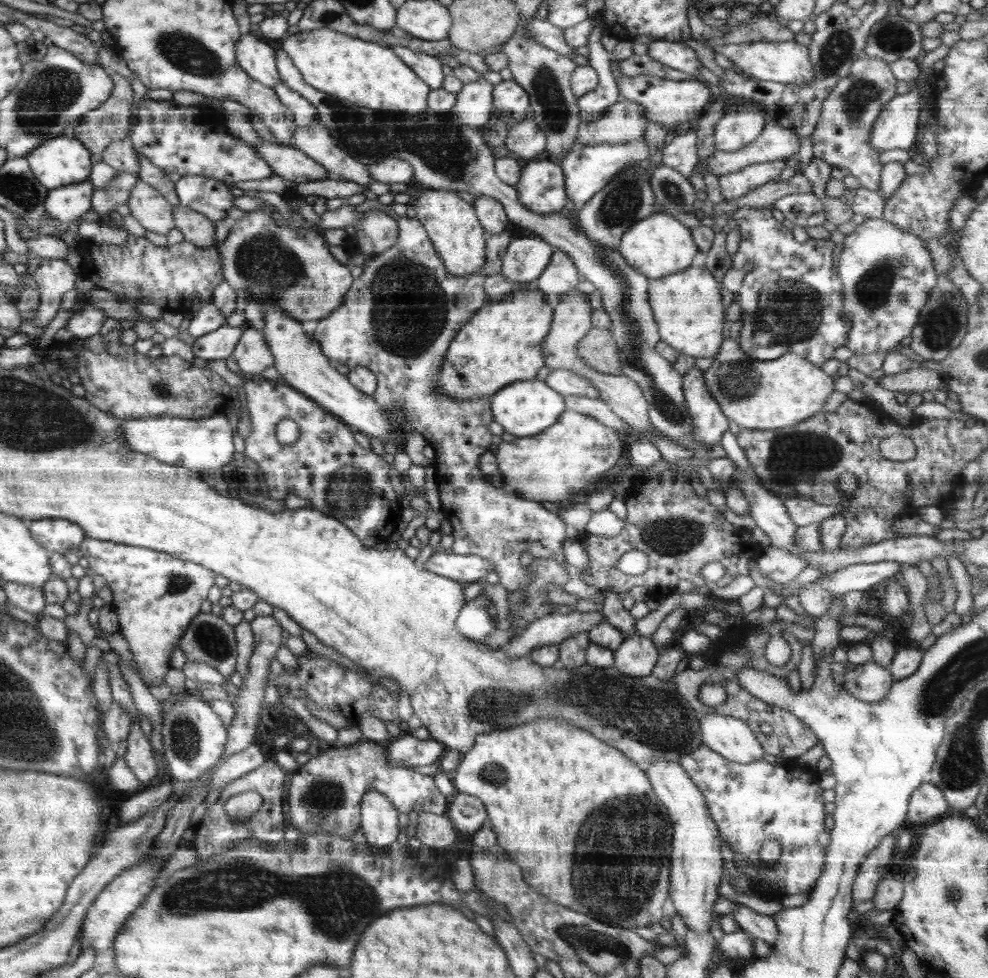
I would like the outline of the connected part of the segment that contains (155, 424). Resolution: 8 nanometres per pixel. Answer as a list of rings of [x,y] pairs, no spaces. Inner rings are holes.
[[[224,414],[206,419],[186,419],[176,416],[152,416],[123,420],[124,440],[134,452],[144,452],[169,465],[178,465],[198,474],[219,471],[237,457],[232,443],[234,432]]]

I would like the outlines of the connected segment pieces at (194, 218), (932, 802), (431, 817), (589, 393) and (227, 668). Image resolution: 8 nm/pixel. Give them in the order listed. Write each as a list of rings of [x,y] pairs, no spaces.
[[[180,204],[173,210],[174,227],[184,234],[186,241],[199,247],[216,245],[215,224],[204,214]]]
[[[925,782],[910,796],[907,809],[908,823],[916,824],[941,817],[948,807],[942,790],[934,784]]]
[[[430,812],[417,814],[416,826],[416,838],[421,840],[421,844],[426,844],[426,846],[434,847],[437,849],[445,848],[452,845],[456,840],[456,828],[453,823],[445,815],[436,815]]]
[[[566,368],[553,370],[544,380],[552,390],[564,396],[587,396],[587,398],[597,398],[598,390],[586,380],[586,376],[572,374]]]
[[[203,612],[194,616],[180,639],[179,648],[188,661],[205,662],[224,676],[236,671],[235,627],[221,616]]]

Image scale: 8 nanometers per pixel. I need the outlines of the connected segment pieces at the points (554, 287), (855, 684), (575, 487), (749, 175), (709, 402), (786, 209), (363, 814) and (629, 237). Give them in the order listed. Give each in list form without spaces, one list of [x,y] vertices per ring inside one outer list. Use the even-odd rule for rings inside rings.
[[[555,249],[548,267],[535,281],[536,289],[545,296],[545,300],[550,296],[554,296],[556,300],[562,300],[569,292],[575,291],[579,283],[578,276],[580,274],[572,263],[572,258],[562,250]]]
[[[870,660],[846,671],[840,681],[848,694],[864,702],[875,703],[886,696],[894,680],[887,667]]]
[[[567,409],[558,418],[556,424],[546,428],[544,432],[524,438],[518,437],[512,442],[502,441],[493,451],[494,456],[496,456],[496,464],[498,464],[497,470],[504,478],[504,487],[507,492],[539,503],[544,500],[550,502],[568,501],[568,498],[572,498],[574,494],[578,494],[586,486],[594,484],[598,480],[598,476],[604,474],[606,470],[610,470],[618,462],[618,458],[622,454],[618,435],[619,432],[614,428],[602,425],[587,415]]]
[[[773,160],[751,164],[742,170],[720,176],[722,196],[728,200],[738,199],[756,187],[777,180],[780,172],[786,167],[785,162],[785,160]]]
[[[690,368],[682,377],[685,404],[693,426],[692,438],[698,444],[714,446],[722,440],[722,434],[729,430],[729,419],[724,416],[718,404],[704,384],[704,372]]]
[[[812,190],[808,193],[789,194],[774,203],[775,212],[780,212],[783,219],[790,220],[796,226],[818,226],[826,222],[823,201]]]
[[[366,792],[360,799],[360,826],[367,844],[378,853],[388,851],[397,840],[400,832],[398,815],[392,801],[380,792]]]
[[[654,212],[636,224],[632,224],[624,232],[617,250],[630,267],[644,274],[648,280],[683,272],[694,264],[693,261],[699,252],[692,232],[686,225],[668,213],[656,214]]]

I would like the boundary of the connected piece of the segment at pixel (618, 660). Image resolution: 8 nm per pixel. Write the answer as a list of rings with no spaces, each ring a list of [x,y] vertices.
[[[630,635],[620,647],[613,651],[614,668],[635,677],[647,677],[658,660],[661,651],[654,646],[649,637]]]

